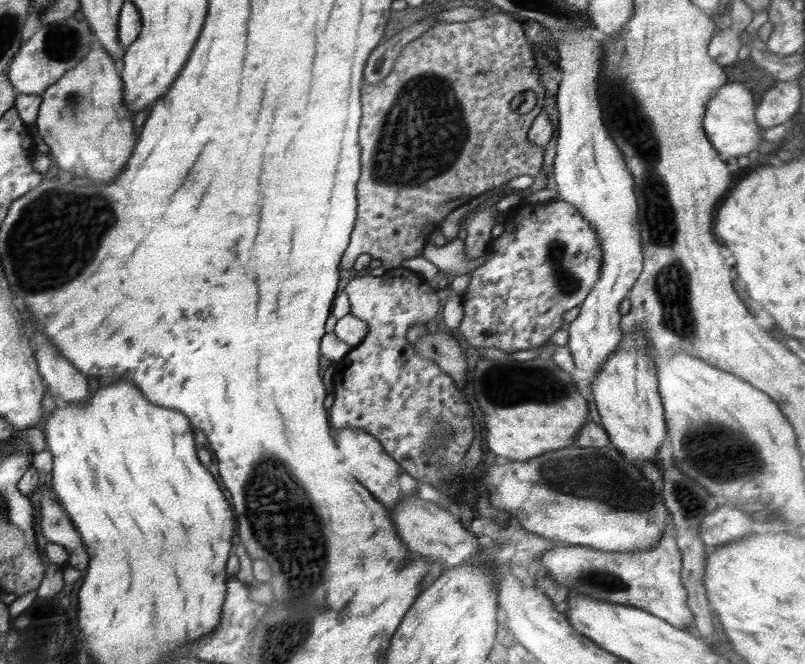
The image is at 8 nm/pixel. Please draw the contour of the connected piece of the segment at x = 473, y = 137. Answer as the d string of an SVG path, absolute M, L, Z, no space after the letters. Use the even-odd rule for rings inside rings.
M508 13L494 14L489 18L473 19L472 21L456 22L445 26L434 26L414 40L406 43L400 50L393 69L379 84L361 86L361 123L359 130L359 145L361 148L361 175L357 184L357 218L347 249L341 258L340 268L352 270L356 259L361 254L370 254L373 259L381 260L386 270L402 266L406 259L422 254L424 247L429 243L429 235L440 229L444 218L456 208L469 203L473 198L487 190L504 186L518 176L534 176L540 172L543 164L544 150L532 145L528 140L528 131L540 114L544 106L544 86L536 73L536 59L532 45L528 43L522 20L516 20ZM532 91L536 93L535 107L526 114L519 114L512 110L510 102L516 94Z

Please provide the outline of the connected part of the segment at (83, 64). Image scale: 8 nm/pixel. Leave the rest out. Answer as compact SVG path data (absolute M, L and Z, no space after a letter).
M99 44L94 45L91 52L72 70L41 94L37 130L44 142L49 146L49 156L62 170L72 172L75 178L90 178L91 184L108 184L112 178L118 178L135 150L138 132L134 128L134 113L128 109L124 99L124 84L116 72L112 56Z

